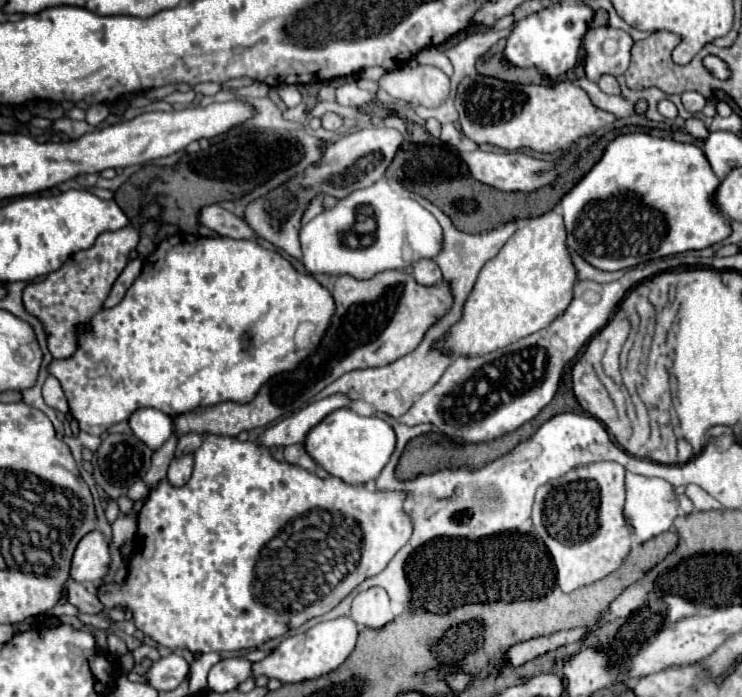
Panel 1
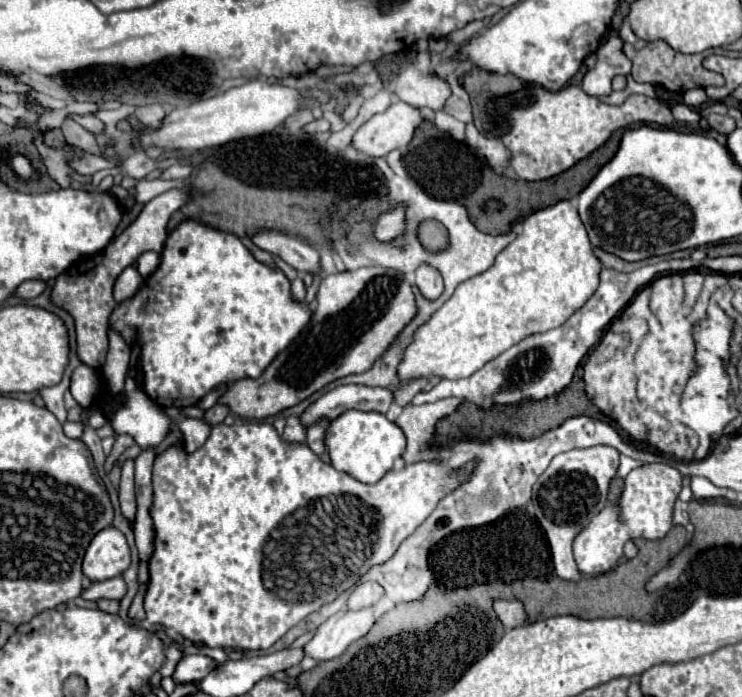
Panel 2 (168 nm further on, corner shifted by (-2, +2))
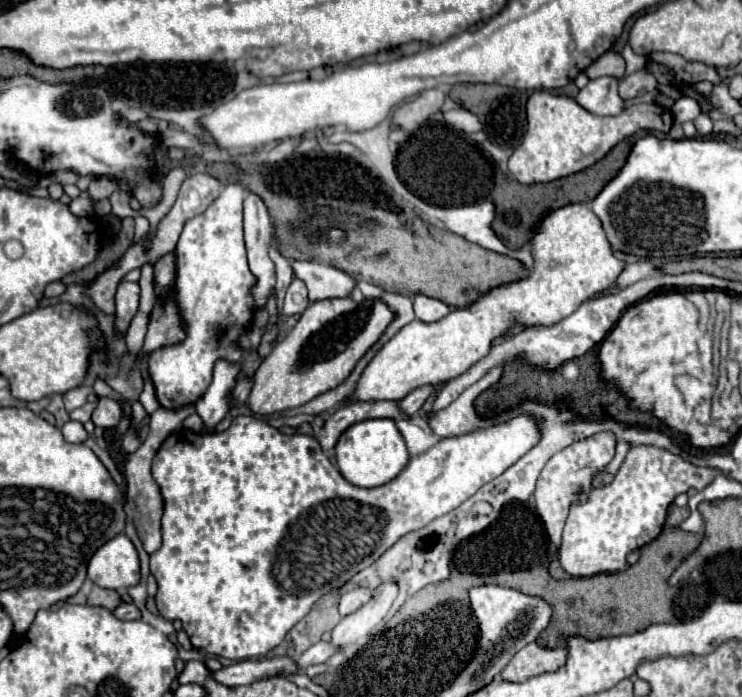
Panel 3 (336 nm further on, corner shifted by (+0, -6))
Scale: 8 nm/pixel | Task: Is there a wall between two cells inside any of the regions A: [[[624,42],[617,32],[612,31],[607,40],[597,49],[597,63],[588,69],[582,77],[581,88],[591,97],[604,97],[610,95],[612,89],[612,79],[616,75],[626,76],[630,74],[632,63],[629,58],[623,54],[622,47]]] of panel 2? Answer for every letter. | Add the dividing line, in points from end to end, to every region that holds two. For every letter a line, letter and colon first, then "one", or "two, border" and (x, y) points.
A: one

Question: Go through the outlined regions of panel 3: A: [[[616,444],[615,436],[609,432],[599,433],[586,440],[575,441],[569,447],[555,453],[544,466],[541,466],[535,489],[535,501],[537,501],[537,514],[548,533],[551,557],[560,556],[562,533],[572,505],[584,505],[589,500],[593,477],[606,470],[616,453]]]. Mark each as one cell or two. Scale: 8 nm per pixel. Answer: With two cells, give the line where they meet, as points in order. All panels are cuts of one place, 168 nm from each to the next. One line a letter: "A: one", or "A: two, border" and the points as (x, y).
A: one

